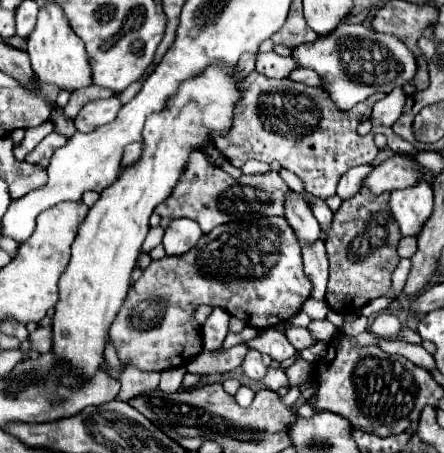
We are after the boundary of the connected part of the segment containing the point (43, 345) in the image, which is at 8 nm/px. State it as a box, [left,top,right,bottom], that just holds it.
[30,327,52,353]

